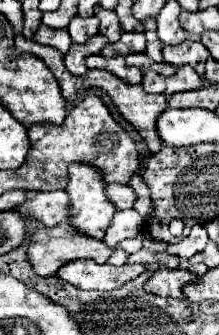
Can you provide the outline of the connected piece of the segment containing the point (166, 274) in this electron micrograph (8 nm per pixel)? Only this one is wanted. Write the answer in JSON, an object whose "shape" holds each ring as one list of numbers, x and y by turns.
{"shape":[[159,268,145,284,145,292,149,294,157,294,157,296,169,296,169,298,185,298,181,288,187,282,197,280,195,274,187,272,187,270,167,270,167,268]]}

